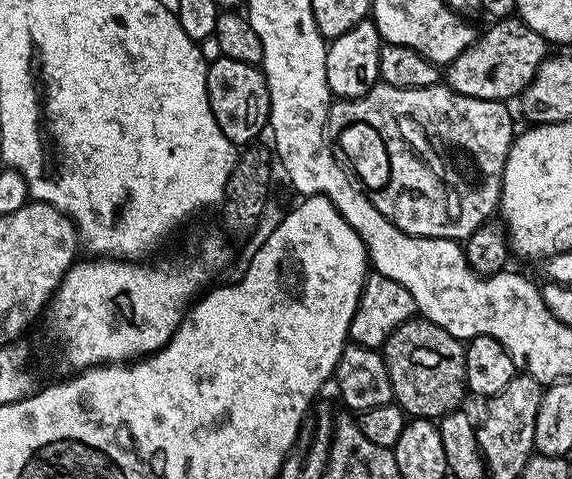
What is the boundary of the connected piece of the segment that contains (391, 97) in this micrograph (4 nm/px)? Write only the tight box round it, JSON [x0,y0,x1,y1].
[326,82,516,241]

